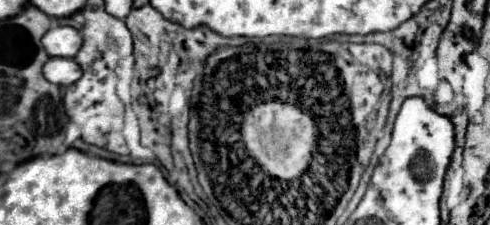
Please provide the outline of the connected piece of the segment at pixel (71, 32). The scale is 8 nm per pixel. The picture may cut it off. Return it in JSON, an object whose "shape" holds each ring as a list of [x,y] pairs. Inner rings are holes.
{"shape":[[[59,25],[45,33],[43,47],[51,57],[75,57],[81,49],[81,33],[75,27]]]}

